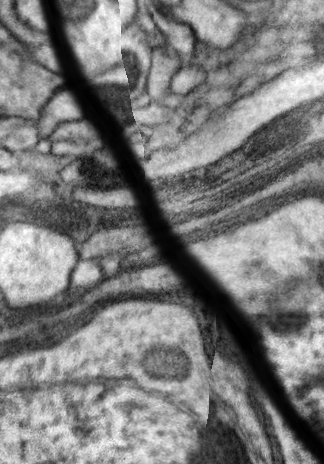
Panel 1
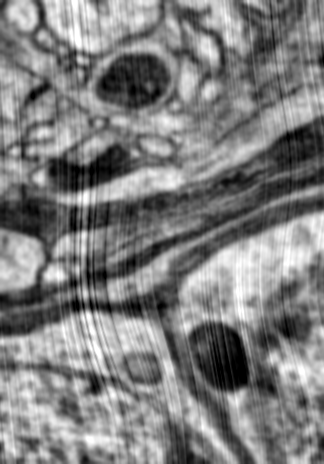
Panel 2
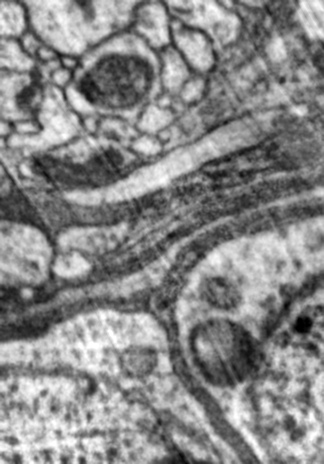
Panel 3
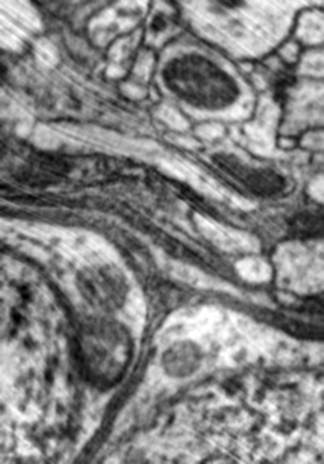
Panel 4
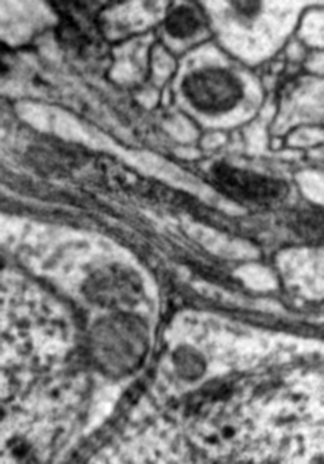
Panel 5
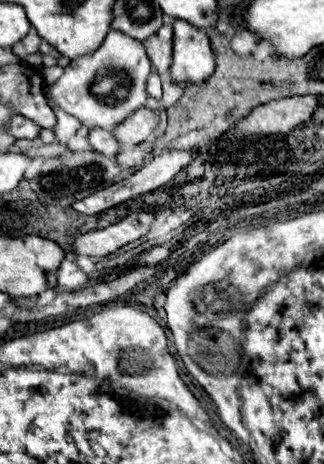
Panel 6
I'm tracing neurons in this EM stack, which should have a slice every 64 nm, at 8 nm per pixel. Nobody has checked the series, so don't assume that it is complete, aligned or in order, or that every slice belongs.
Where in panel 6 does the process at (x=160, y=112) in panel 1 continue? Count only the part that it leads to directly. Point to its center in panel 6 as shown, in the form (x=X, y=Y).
(x=139, y=127)

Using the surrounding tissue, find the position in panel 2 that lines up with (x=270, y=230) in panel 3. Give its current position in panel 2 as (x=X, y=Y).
(x=260, y=230)

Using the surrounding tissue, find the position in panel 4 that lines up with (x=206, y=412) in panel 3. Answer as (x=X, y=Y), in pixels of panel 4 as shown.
(x=112, y=418)

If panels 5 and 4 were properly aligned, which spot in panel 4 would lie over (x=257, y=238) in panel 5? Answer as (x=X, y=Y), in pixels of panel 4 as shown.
(x=257, y=233)

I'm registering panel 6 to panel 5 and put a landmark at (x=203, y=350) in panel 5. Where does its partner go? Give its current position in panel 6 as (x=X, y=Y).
(x=118, y=346)

